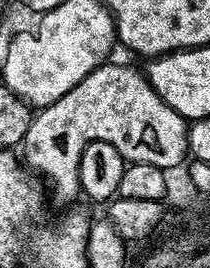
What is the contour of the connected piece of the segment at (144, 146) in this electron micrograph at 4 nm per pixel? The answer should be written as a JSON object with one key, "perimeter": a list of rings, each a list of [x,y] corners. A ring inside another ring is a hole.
{"perimeter":[[[113,62],[102,63],[90,75],[83,77],[83,81],[79,81],[79,85],[75,85],[75,89],[63,93],[63,97],[59,97],[59,101],[40,108],[34,114],[31,125],[25,134],[24,162],[38,176],[44,177],[47,183],[47,178],[49,178],[48,186],[51,191],[51,186],[53,186],[54,193],[65,201],[78,198],[81,190],[79,161],[83,149],[88,143],[107,141],[111,145],[115,145],[115,149],[119,149],[119,153],[129,163],[146,163],[172,169],[172,167],[179,166],[181,162],[183,162],[182,164],[186,162],[189,150],[187,120],[179,113],[175,113],[175,109],[171,109],[171,105],[167,105],[167,101],[163,101],[163,97],[159,97],[159,93],[155,91],[142,72],[140,75],[133,67],[124,67],[121,63]]]}

